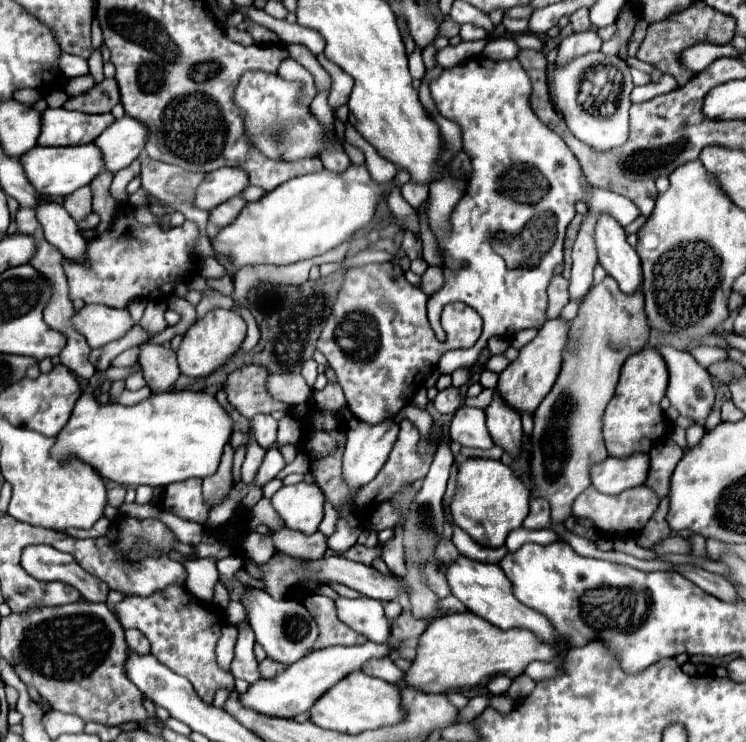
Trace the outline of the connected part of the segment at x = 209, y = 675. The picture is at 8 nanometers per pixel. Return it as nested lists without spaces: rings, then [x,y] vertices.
[[[172,583],[164,591],[148,597],[128,595],[114,605],[122,627],[138,629],[152,645],[152,655],[166,667],[182,669],[182,675],[192,683],[204,703],[212,703],[218,689],[234,691],[234,677],[216,663],[216,643],[226,625],[224,613],[214,603],[202,603],[182,583]]]

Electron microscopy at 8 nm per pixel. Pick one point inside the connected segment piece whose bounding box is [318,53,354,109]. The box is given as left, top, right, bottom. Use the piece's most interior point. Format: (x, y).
(341, 84)

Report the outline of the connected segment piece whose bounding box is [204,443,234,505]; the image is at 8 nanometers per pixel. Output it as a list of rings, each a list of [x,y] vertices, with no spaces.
[[[228,443],[224,447],[216,473],[210,477],[204,477],[204,499],[208,505],[220,503],[232,489],[232,455],[234,455],[234,449]]]

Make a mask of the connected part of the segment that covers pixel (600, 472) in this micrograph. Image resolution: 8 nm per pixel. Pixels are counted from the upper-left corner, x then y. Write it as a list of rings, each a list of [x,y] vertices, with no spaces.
[[[632,453],[624,459],[608,457],[592,467],[592,485],[606,495],[618,495],[620,491],[646,483],[650,471],[648,453]]]

